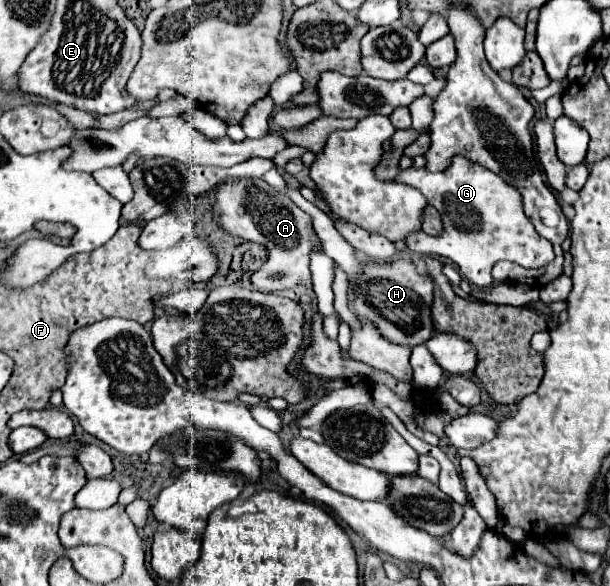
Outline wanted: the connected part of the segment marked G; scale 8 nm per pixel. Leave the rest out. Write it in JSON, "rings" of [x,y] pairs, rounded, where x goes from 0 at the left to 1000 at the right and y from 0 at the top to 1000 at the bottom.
{"rings":[[[744,268],[731,295],[698,295],[698,288],[669,285],[649,299],[649,309],[685,323],[698,333],[702,350],[715,353],[725,370],[725,398],[702,401],[692,392],[675,394],[666,404],[672,428],[689,435],[731,439],[754,456],[754,469],[780,490],[807,486],[807,456],[816,445],[843,445],[866,459],[882,459],[908,442],[905,418],[885,404],[859,367],[852,329],[823,309],[813,295],[790,288],[777,275]]]}

